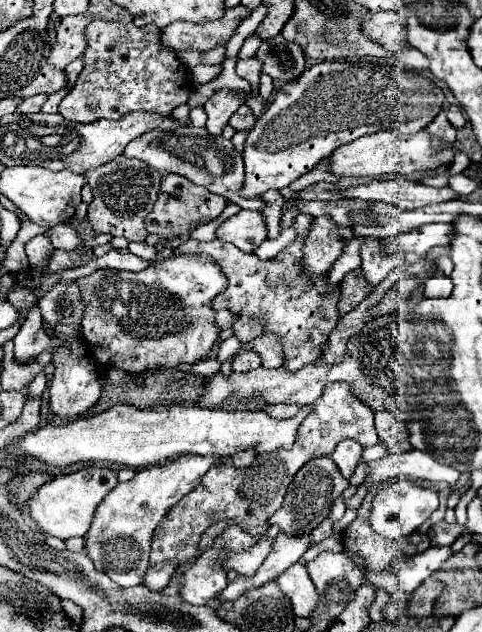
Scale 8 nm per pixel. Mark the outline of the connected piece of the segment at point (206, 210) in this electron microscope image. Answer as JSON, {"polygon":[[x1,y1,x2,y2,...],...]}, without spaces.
{"polygon":[[168,174,162,182,158,200,152,208,152,212,146,218,146,230,150,234,158,234,158,238,162,242,166,242,168,248,176,248,182,242,186,242,190,238,190,230,198,224,206,224,214,218,218,218,222,214,222,210,226,208,226,200,204,190,202,186,196,186,192,182,188,182,186,178,180,178,178,174]]}

